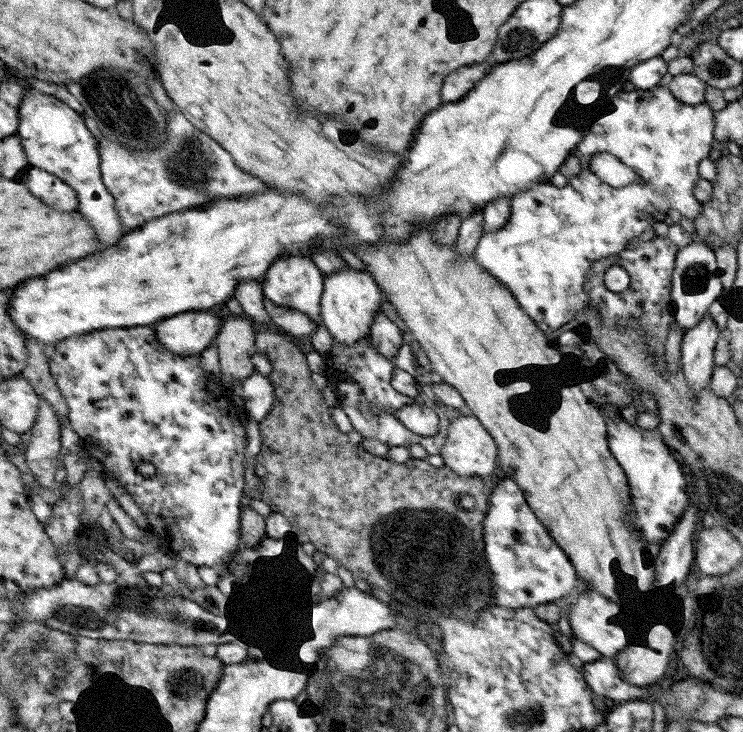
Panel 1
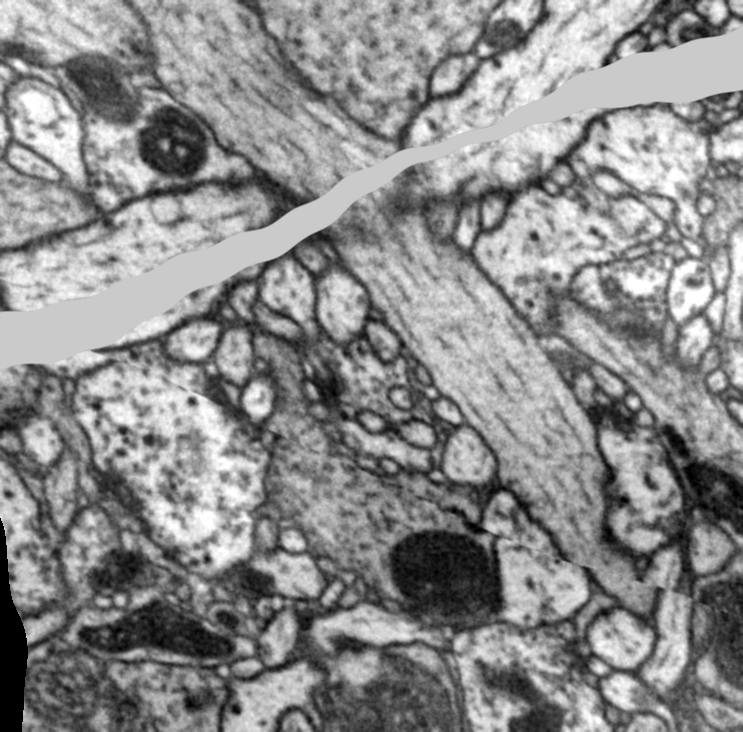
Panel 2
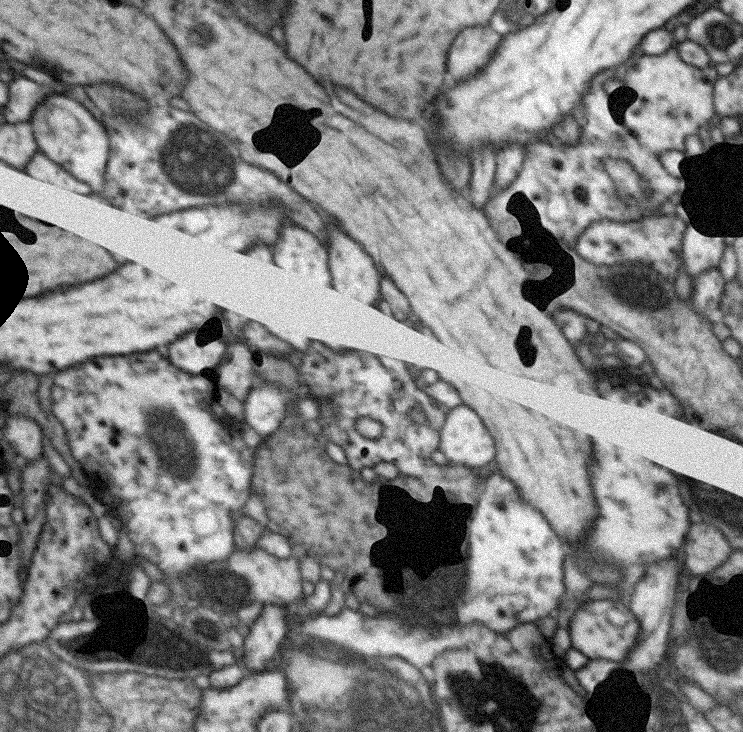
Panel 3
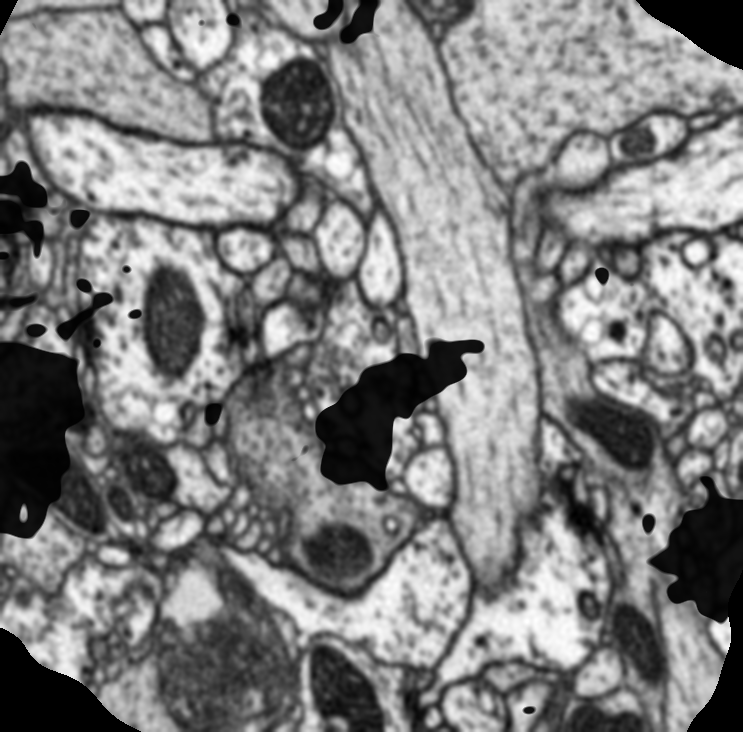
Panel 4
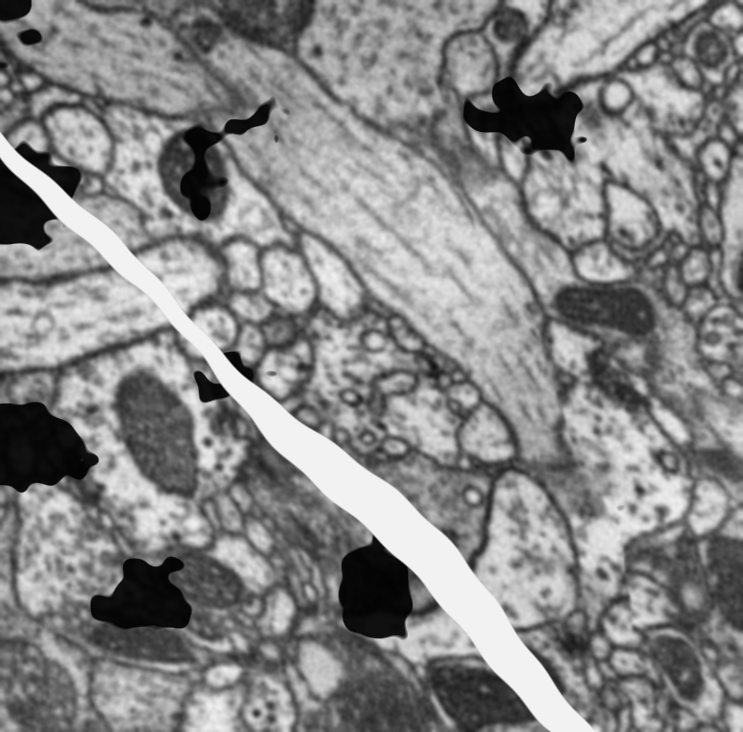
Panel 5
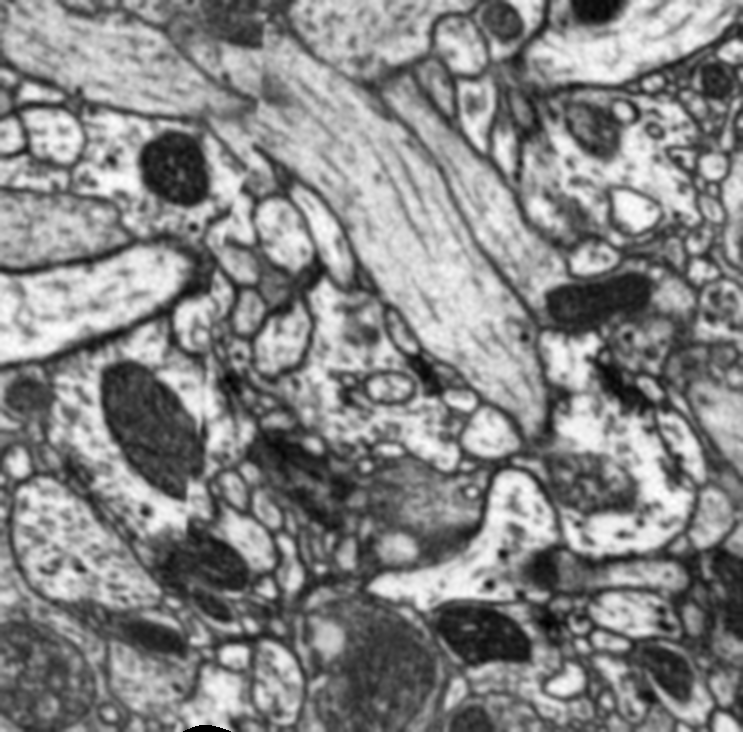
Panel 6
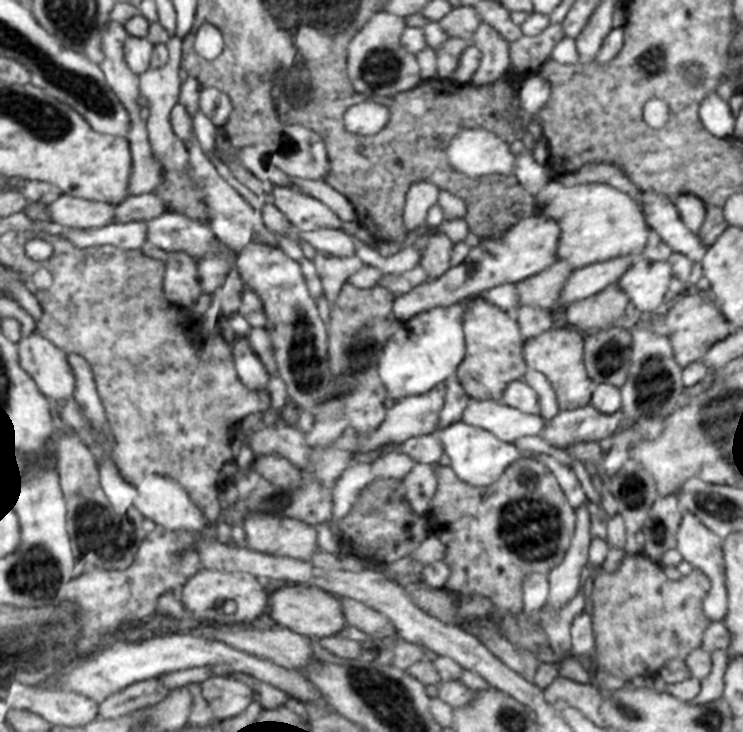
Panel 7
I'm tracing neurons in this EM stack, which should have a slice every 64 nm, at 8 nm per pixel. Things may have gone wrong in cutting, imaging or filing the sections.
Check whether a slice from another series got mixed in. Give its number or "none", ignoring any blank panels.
7

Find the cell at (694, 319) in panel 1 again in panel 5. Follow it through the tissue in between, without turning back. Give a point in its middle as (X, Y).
(695, 270)

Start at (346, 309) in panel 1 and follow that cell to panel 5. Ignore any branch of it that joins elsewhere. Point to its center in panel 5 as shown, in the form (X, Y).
(340, 291)

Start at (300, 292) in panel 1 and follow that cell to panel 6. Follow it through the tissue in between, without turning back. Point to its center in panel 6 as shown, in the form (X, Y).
(285, 239)

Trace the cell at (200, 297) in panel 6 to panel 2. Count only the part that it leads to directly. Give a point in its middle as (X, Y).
(199, 341)

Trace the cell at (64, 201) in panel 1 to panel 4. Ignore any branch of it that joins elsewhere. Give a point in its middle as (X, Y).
(160, 43)

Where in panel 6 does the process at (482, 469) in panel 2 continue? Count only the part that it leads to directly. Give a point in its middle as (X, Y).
(489, 434)

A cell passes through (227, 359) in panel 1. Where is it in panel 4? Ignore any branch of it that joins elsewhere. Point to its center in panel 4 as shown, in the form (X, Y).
(269, 287)

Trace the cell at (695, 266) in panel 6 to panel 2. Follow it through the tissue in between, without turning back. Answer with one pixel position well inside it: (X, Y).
(695, 337)

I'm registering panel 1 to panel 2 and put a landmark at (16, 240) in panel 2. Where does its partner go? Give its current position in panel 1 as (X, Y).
(34, 265)

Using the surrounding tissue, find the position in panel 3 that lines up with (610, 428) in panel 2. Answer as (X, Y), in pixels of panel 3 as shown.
(622, 394)

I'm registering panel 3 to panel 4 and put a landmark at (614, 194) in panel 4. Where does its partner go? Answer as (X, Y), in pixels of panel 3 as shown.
(517, 69)

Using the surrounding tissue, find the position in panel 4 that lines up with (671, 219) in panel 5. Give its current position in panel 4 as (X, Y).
(710, 370)

